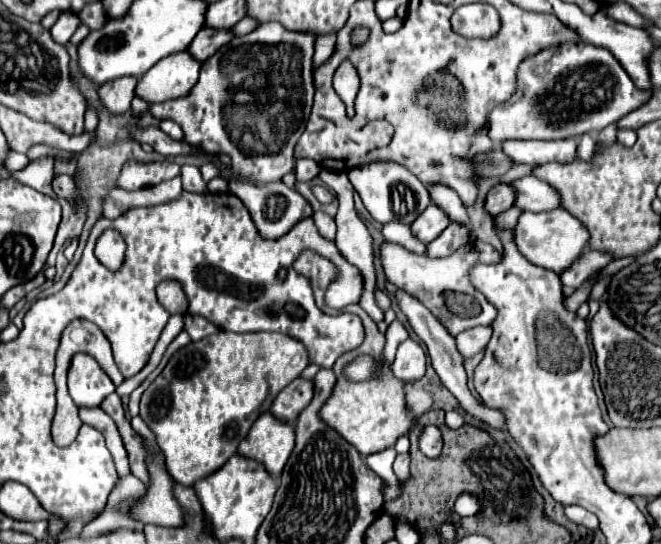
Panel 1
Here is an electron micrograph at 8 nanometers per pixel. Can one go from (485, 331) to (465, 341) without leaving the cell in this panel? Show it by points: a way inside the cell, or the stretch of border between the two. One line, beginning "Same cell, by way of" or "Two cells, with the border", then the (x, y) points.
Same cell, by way of (478, 344)

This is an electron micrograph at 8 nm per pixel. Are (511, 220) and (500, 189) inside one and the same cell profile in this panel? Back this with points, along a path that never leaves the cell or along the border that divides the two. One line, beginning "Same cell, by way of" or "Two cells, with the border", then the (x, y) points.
Two cells, with the border (495, 218), (496, 215), (501, 214), (501, 212), (505, 212), (505, 210), (509, 210), (511, 206), (515, 205)

